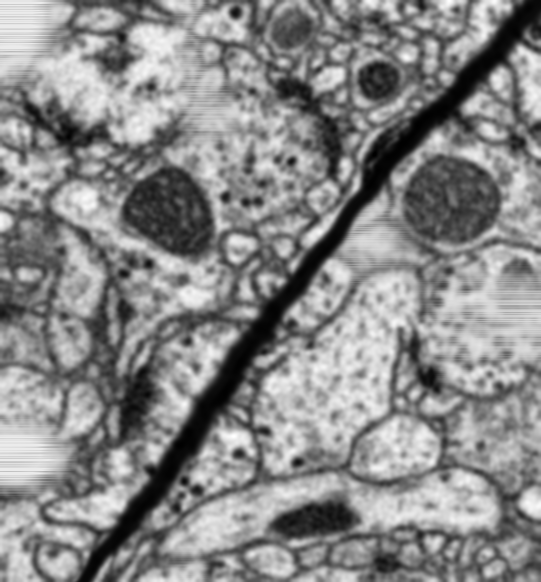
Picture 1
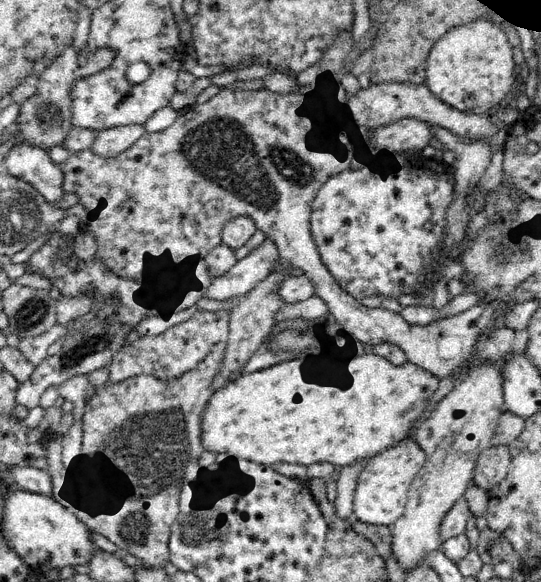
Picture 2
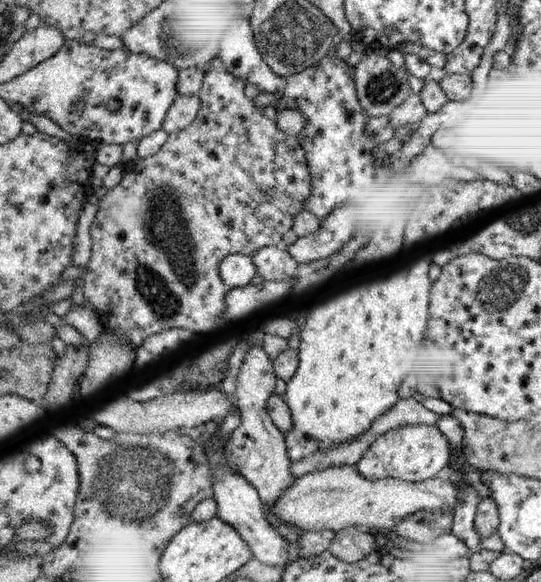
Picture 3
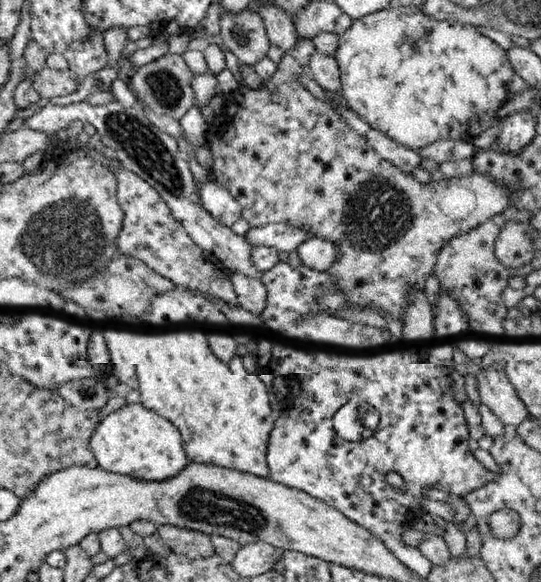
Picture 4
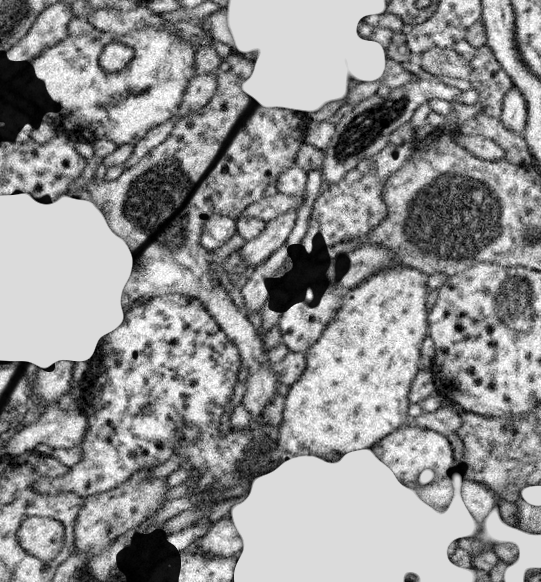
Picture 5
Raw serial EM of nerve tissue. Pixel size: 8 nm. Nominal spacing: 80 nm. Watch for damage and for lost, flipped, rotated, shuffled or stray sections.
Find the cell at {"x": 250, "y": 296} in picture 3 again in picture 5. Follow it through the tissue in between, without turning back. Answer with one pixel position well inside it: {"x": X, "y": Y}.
{"x": 256, "y": 251}

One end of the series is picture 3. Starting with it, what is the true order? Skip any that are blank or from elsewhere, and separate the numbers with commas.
3, 2, 5, 1, 4

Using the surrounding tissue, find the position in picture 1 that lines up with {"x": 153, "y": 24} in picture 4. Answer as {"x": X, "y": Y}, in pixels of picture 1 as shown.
{"x": 382, "y": 17}

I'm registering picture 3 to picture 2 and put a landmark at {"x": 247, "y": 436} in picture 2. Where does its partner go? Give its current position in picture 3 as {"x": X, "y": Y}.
{"x": 399, "y": 288}

